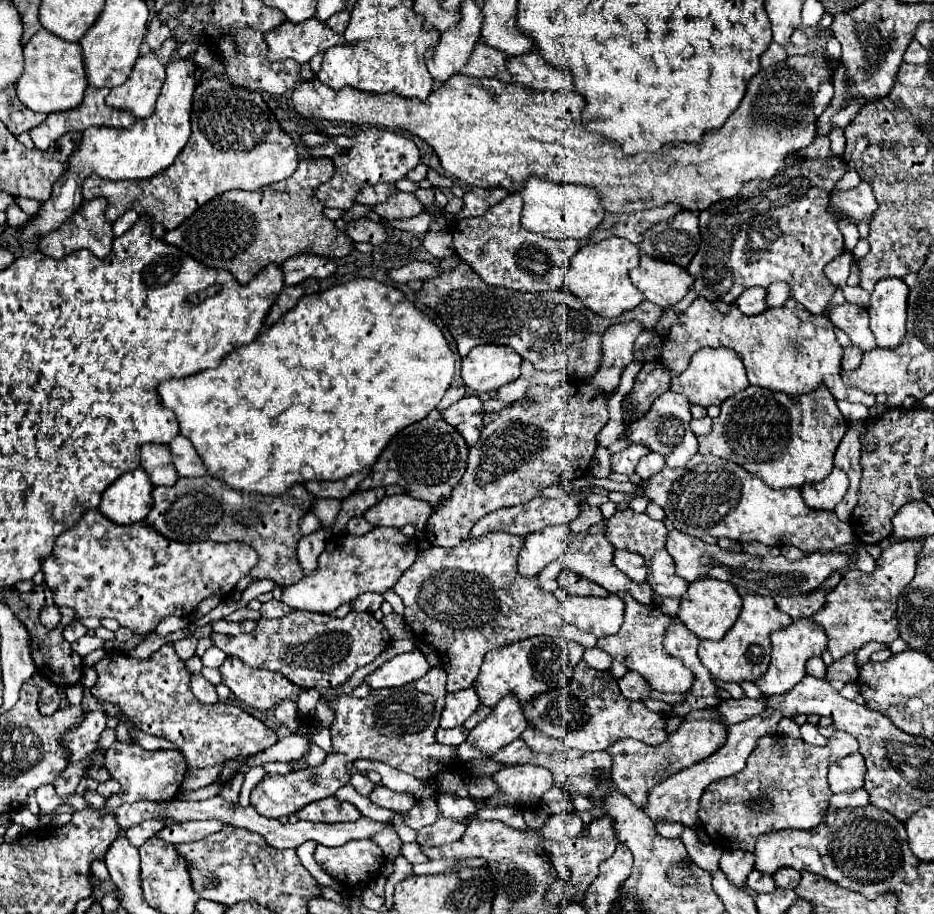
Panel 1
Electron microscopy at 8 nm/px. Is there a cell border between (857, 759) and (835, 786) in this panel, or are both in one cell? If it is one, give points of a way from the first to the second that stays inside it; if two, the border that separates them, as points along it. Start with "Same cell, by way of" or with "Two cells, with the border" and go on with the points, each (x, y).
Same cell, by way of (845, 774)

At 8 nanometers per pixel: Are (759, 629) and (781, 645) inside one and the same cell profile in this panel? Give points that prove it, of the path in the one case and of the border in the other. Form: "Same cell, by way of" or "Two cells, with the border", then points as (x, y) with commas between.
Two cells, with the border (754, 683), (768, 670), (769, 659), (771, 659), (771, 633), (774, 633), (776, 630), (786, 629), (793, 622), (793, 619)

